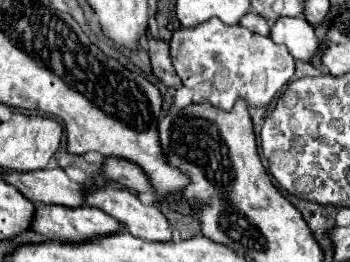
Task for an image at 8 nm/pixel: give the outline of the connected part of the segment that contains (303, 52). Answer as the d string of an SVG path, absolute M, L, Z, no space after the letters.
M299 16L299 18L277 18L271 24L269 38L277 44L285 44L293 58L307 60L307 62L321 48L321 42L317 40L313 28L309 26L309 22L303 16Z

